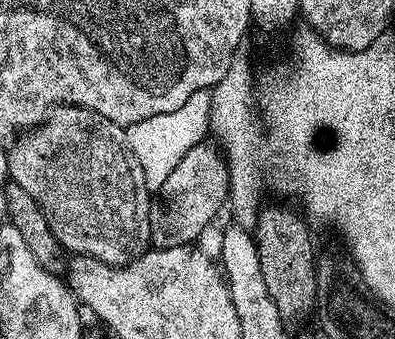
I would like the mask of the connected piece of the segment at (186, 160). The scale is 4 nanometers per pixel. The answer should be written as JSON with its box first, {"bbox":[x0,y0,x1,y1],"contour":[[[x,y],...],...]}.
{"bbox":[150,141,230,251],"contour":[[[203,141],[198,143],[194,148],[189,149],[188,153],[181,158],[180,163],[176,169],[169,174],[168,179],[156,190],[156,198],[150,204],[150,241],[157,250],[163,251],[164,249],[176,249],[177,247],[188,247],[197,244],[197,239],[201,237],[206,231],[206,226],[213,221],[218,215],[218,210],[223,206],[227,206],[230,197],[230,170],[226,167],[226,156],[213,142]]]}

